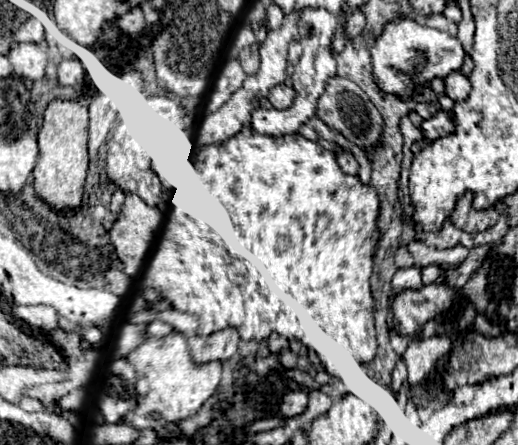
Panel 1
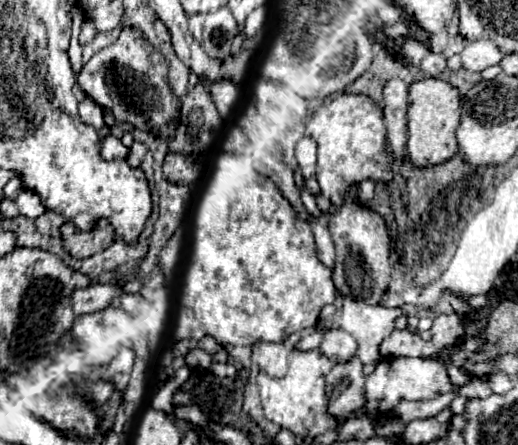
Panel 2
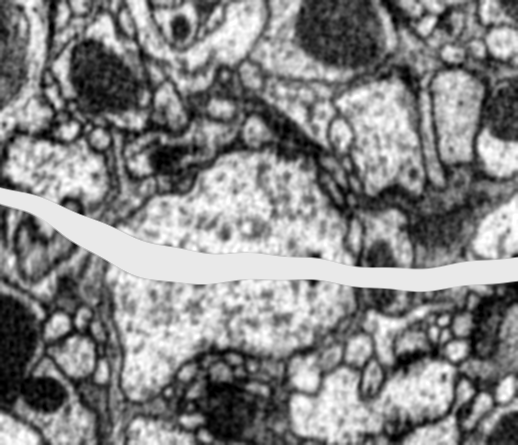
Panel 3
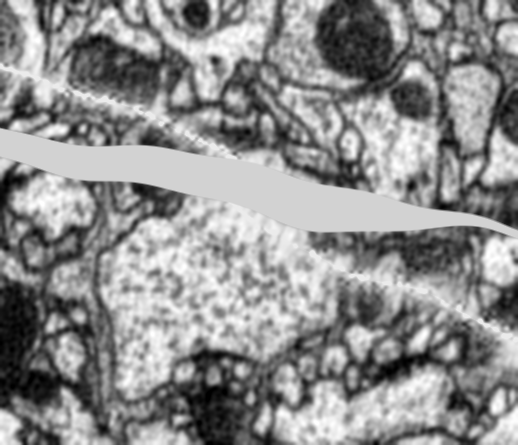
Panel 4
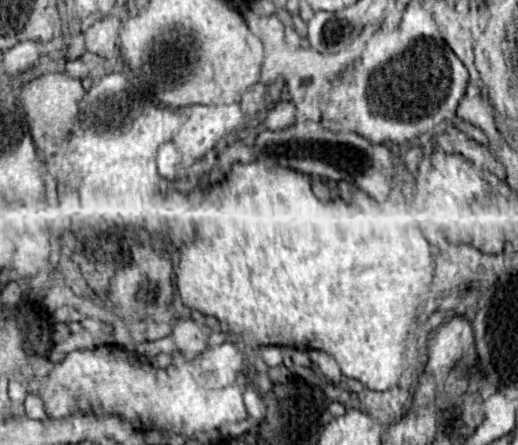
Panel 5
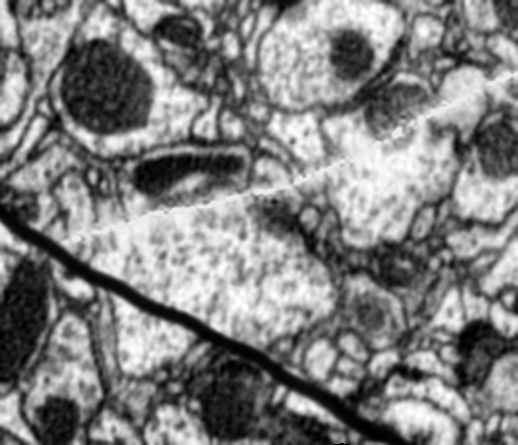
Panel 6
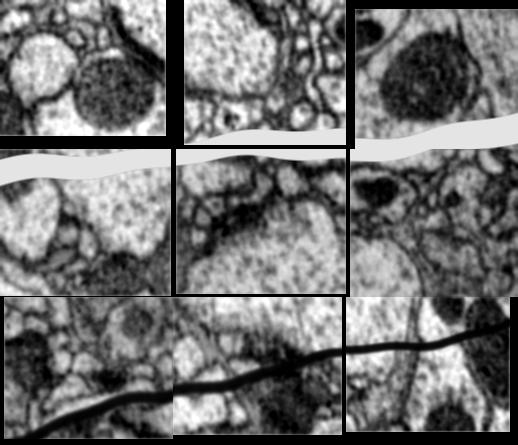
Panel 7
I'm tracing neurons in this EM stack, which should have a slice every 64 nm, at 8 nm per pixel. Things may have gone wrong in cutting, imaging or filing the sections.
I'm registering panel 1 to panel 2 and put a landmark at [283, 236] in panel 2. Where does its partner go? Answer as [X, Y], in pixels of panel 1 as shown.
[189, 227]

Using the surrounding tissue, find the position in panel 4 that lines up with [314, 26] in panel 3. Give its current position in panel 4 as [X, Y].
[330, 35]

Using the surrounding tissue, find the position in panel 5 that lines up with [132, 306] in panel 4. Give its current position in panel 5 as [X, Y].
[383, 299]

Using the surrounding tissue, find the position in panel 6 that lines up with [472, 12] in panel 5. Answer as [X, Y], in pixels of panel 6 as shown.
[42, 22]

